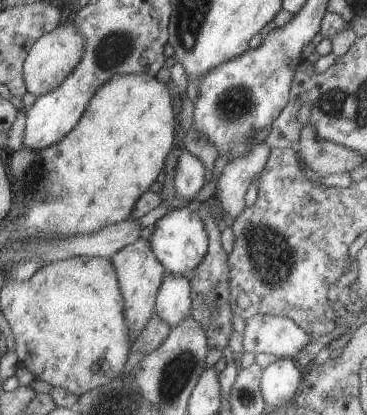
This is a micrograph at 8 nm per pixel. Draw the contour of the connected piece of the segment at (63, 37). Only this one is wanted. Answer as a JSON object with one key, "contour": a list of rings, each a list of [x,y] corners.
{"contour":[[[74,24],[57,25],[54,31],[40,36],[35,44],[32,44],[23,65],[24,81],[28,92],[38,97],[59,88],[81,62],[85,52],[85,43],[84,36]]]}

